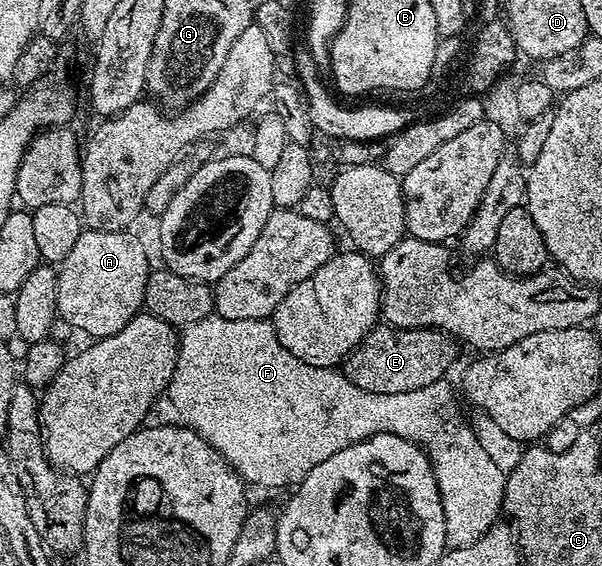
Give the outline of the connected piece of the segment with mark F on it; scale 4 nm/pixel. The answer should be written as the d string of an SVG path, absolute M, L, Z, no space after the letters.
M213 316L179 331L176 367L166 398L180 413L179 421L183 425L189 430L197 430L220 451L228 465L242 475L245 483L252 485L253 482L256 486L295 487L314 464L330 460L334 452L342 452L342 448L350 444L374 434L402 436L423 448L432 461L432 471L442 496L448 546L469 546L478 537L476 494L503 495L506 472L496 467L482 444L478 444L475 429L464 423L464 414L448 381L447 377L439 378L434 384L426 384L426 388L414 388L414 392L366 392L366 388L358 388L358 384L350 381L339 369L306 364L298 360L298 356L290 356L290 352L282 348L271 321L226 320Z

